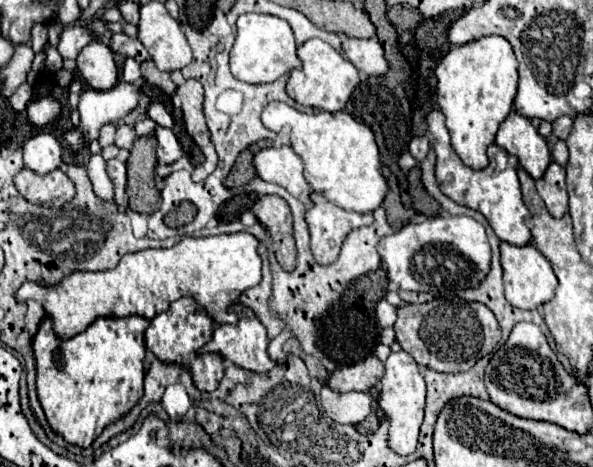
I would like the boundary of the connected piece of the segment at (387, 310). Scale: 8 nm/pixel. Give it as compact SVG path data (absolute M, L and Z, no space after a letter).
M384 298L376 302L374 314L376 314L376 320L380 326L394 326L394 322L396 322L396 308L390 302L386 302Z

